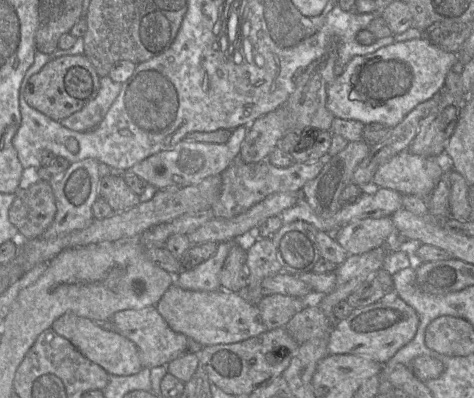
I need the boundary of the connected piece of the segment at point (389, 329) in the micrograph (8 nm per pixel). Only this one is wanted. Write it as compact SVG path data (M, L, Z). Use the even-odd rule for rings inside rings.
M396 295L387 297L356 308L347 318L337 321L329 335L328 353L354 354L385 364L414 338L418 324L418 314L412 307Z

